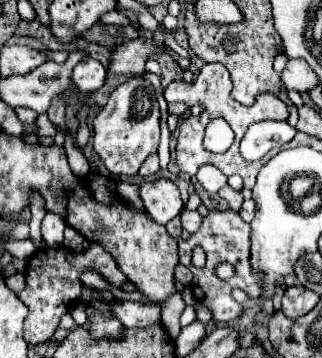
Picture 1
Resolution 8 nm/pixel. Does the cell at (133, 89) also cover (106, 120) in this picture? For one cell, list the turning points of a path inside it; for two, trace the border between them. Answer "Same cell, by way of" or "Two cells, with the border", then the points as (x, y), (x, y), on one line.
Same cell, by way of (108, 121)

